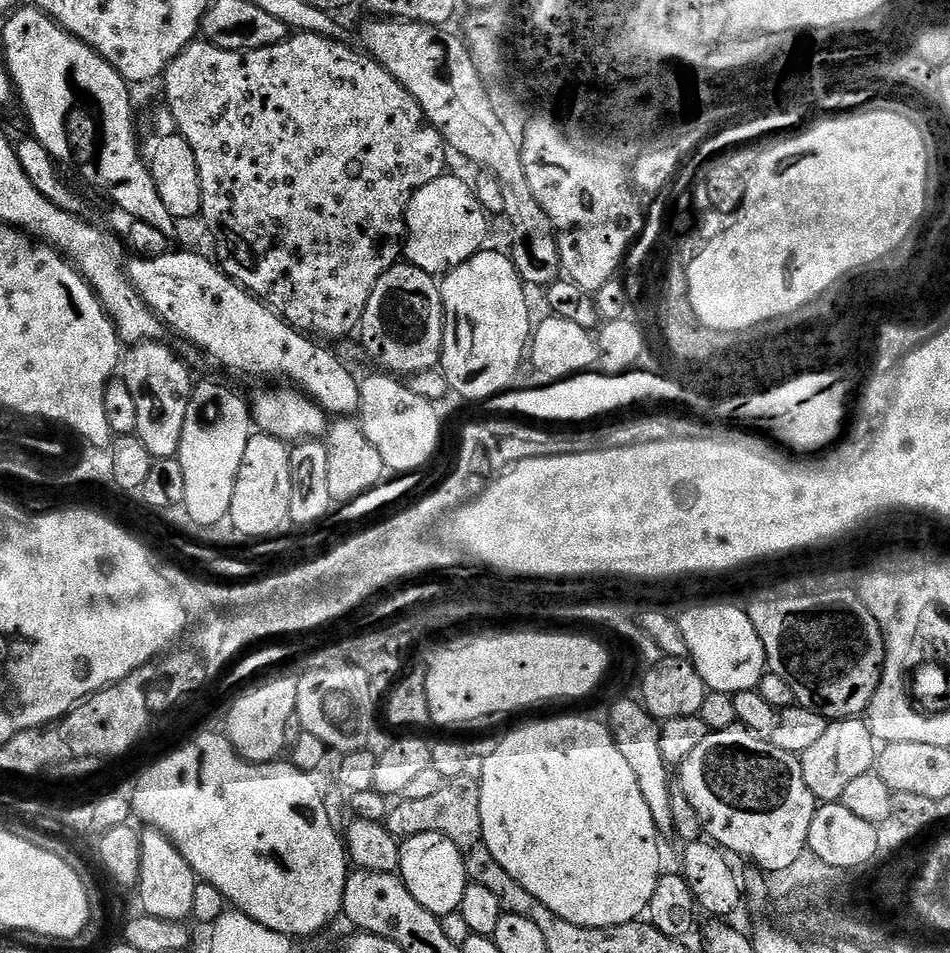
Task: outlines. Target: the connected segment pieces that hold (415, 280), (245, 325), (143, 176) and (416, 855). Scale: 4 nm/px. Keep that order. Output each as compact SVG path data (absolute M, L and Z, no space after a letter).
M397 262L389 272L382 274L382 278L378 278L370 294L370 302L366 302L366 314L362 314L359 336L365 350L384 367L381 369L389 373L411 374L437 367L444 341L444 307L437 277L418 270L413 264Z
M170 250L161 256L132 258L127 261L126 271L136 292L148 304L148 308L169 329L172 328L184 340L189 340L196 348L201 348L214 363L236 376L249 376L252 380L287 381L305 396L320 405L329 417L351 417L360 411L360 380L352 377L352 372L331 352L323 348L323 343L309 338L298 328L293 328L279 312L273 312L263 300L241 288L235 280L224 273L219 263L207 260L190 250Z
M30 5L14 10L2 30L2 42L6 52L2 54L11 75L13 87L32 126L33 137L59 165L74 168L88 184L106 192L109 198L133 221L144 221L147 225L166 234L170 240L178 240L186 246L191 238L187 227L179 226L158 195L151 167L140 154L134 110L130 98L129 83L101 55L76 36L69 34L59 23L45 12Z
M431 832L407 837L399 845L399 850L398 875L404 881L406 890L414 894L414 902L426 906L430 914L439 917L458 912L462 894L468 889L470 883L462 854L458 854L458 846L454 846L450 838Z

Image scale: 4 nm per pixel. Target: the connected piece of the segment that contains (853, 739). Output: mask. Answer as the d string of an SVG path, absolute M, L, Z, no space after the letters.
M863 719L833 720L829 723L826 734L810 750L800 753L802 778L806 778L806 786L810 786L810 794L814 794L820 802L839 802L849 782L854 782L861 774L873 771L878 755L878 741L872 735L871 727Z

